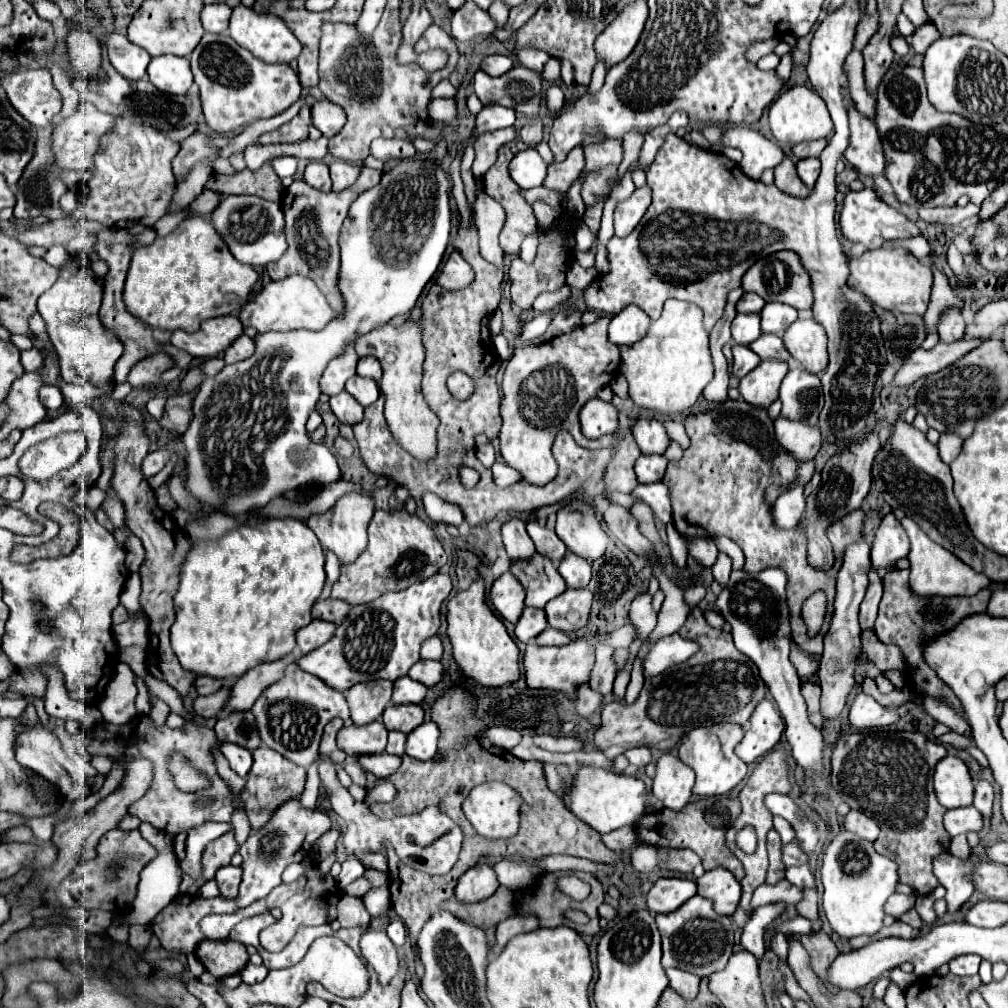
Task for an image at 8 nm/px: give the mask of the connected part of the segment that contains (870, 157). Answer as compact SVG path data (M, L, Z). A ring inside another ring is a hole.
M843 88L843 96L847 100L847 110L849 110L849 146L847 152L843 154L861 176L875 176L883 174L885 168L885 156L881 150L881 140L879 132L867 116L857 112L855 102L851 100L849 92Z

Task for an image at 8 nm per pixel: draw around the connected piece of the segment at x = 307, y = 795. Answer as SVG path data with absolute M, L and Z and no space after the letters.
M313 762L309 768L307 768L307 782L305 782L305 790L303 790L303 796L301 796L301 802L303 806L316 806L317 796L319 796L319 772L317 772L319 764Z

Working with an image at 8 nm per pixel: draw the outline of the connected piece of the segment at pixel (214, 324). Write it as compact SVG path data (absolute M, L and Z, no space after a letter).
M219 316L205 320L193 334L177 330L171 334L171 344L189 352L193 358L213 358L225 352L225 348L243 334L243 324L237 316Z

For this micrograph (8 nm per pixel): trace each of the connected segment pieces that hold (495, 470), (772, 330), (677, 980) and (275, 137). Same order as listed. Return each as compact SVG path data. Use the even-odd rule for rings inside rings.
M502 461L495 462L491 467L491 471L495 484L497 484L497 486L503 486L503 488L507 488L507 486L523 480L521 472L517 472L515 468L511 468L511 466L508 466ZM513 476L515 476L515 482L513 482Z
M771 302L765 304L761 310L761 332L765 334L783 334L787 326L791 326L797 320L797 310L781 304L781 302Z
M669 968L667 970L667 978L669 978L669 986L683 996L685 1000L693 1000L699 992L699 976L691 976L689 972L677 970L677 968Z
M303 106L291 122L283 124L281 128L277 128L273 132L261 134L259 144L283 144L283 142L305 140L309 136L309 124L311 124L311 108Z

